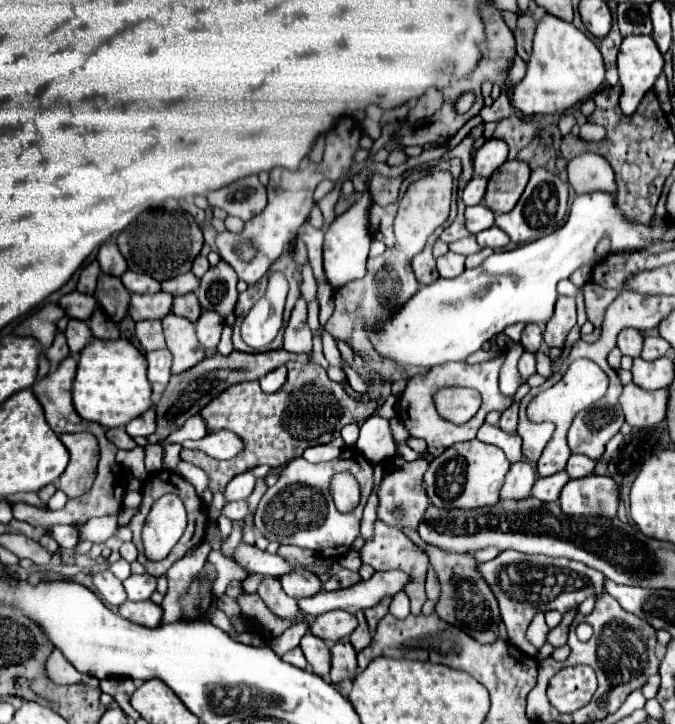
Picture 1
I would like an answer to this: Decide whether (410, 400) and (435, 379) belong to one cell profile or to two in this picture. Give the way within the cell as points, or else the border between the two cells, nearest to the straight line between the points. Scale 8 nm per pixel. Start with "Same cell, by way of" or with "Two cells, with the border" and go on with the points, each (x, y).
Same cell, by way of (423, 390)

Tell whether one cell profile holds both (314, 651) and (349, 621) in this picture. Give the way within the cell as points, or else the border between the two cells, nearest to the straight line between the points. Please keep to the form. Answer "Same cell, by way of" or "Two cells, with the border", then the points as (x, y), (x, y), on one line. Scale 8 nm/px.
Two cells, with the border (310, 632), (313, 635), (319, 637), (319, 639), (328, 642), (328, 644), (330, 645)

